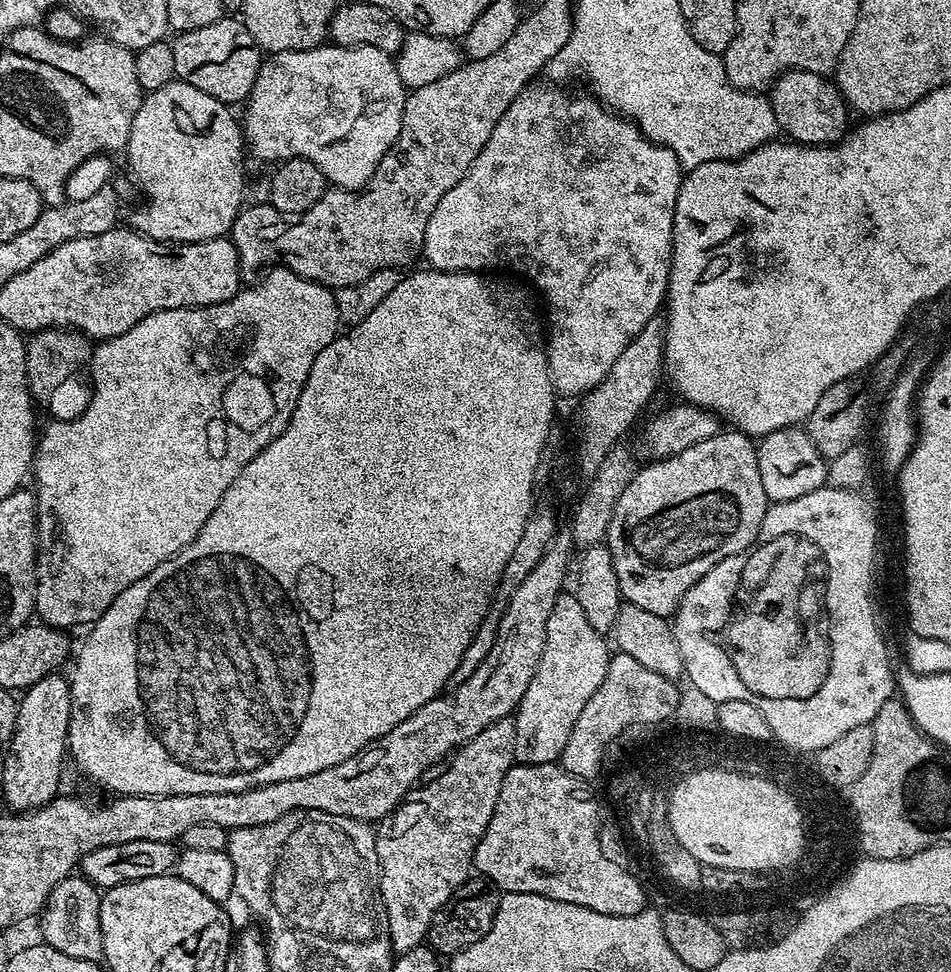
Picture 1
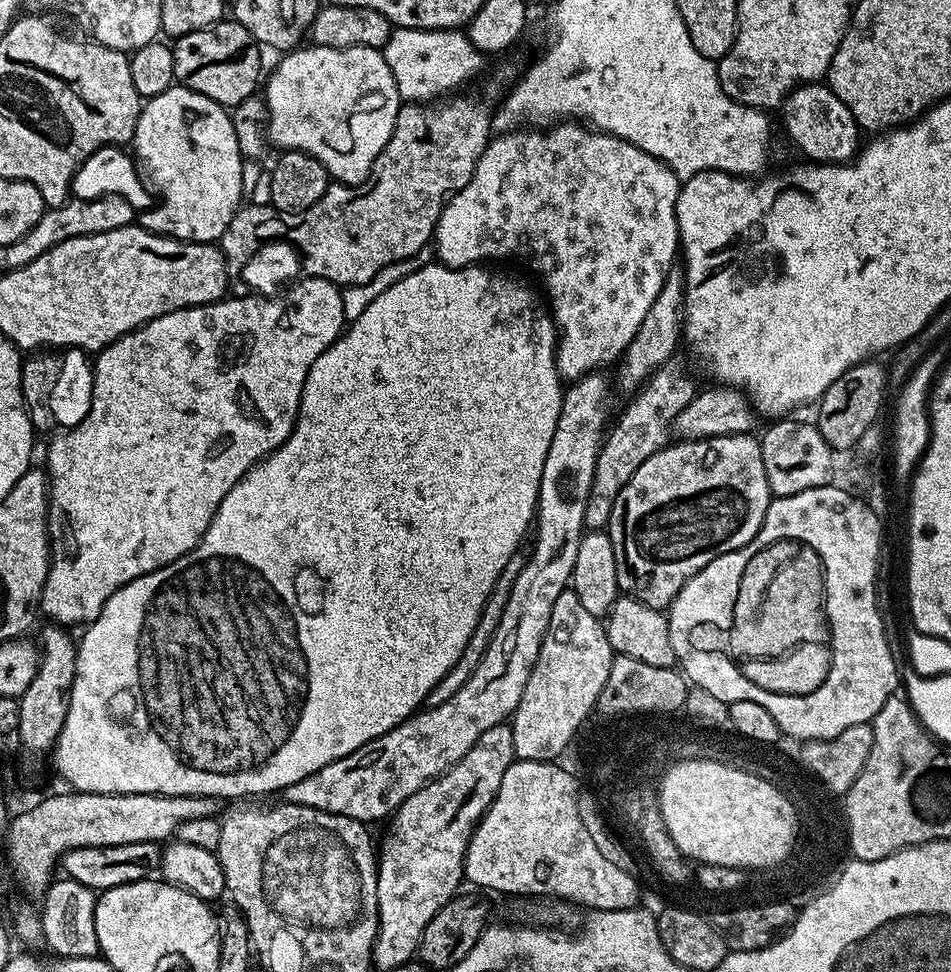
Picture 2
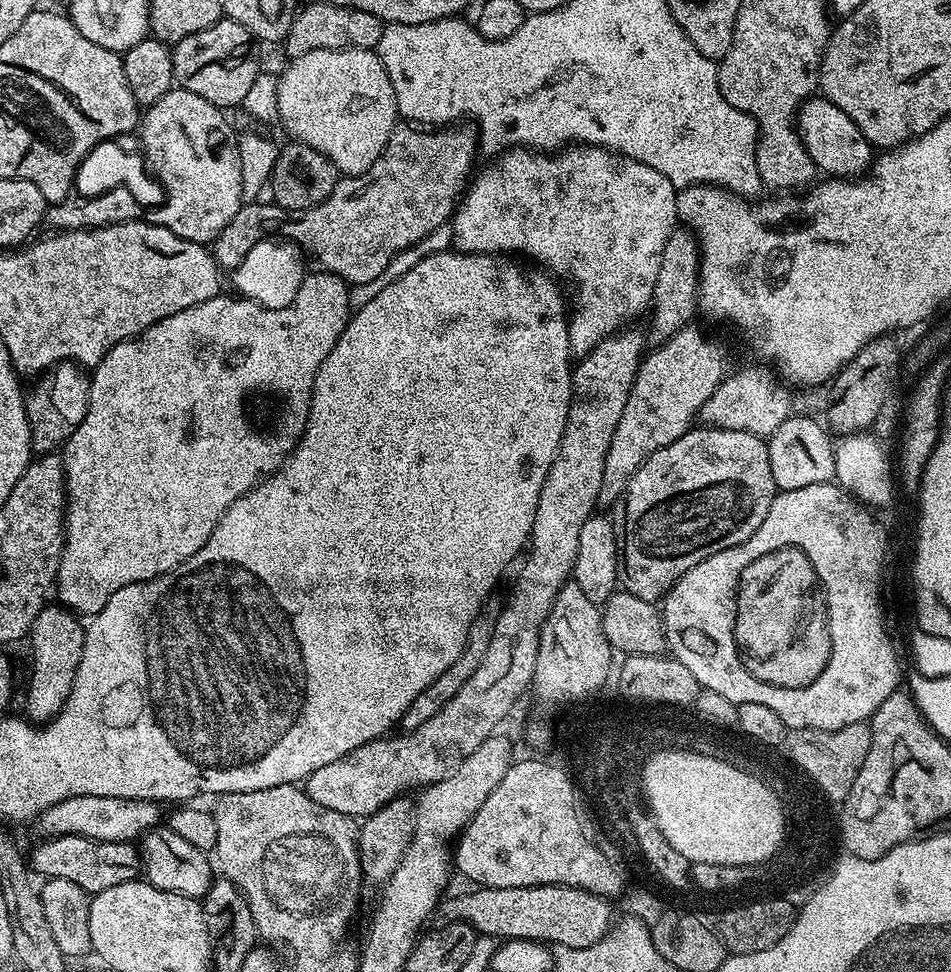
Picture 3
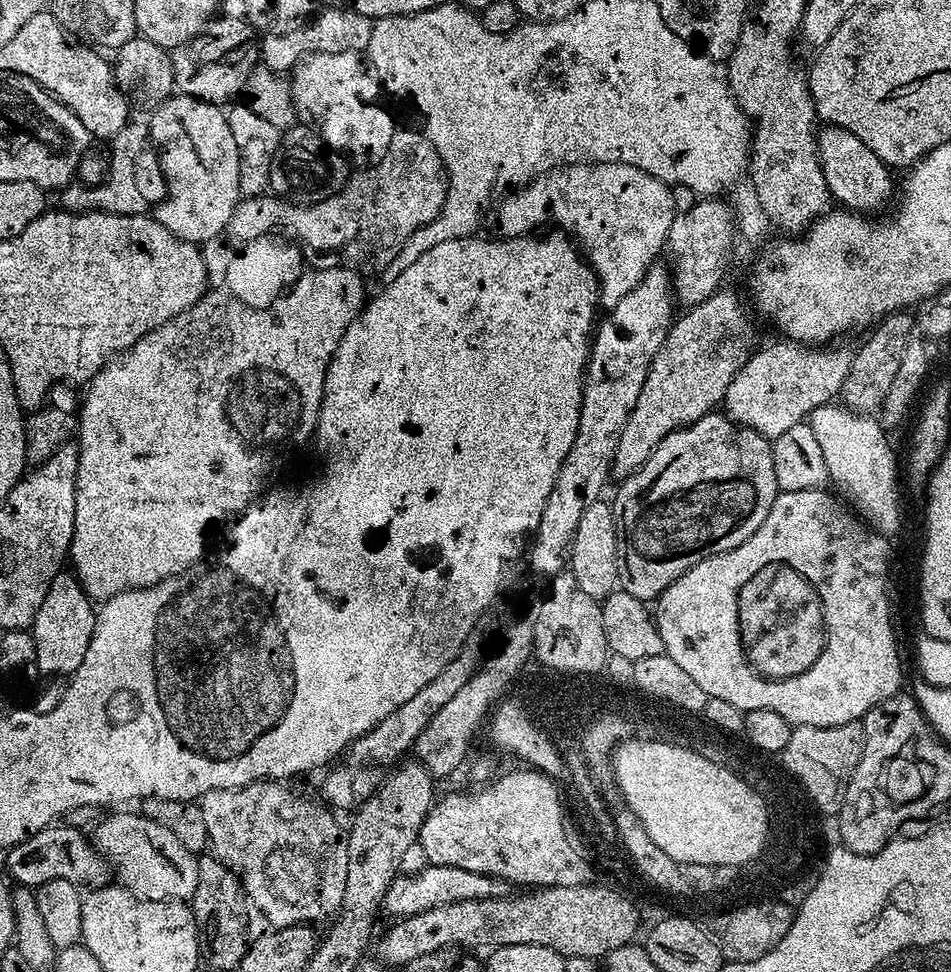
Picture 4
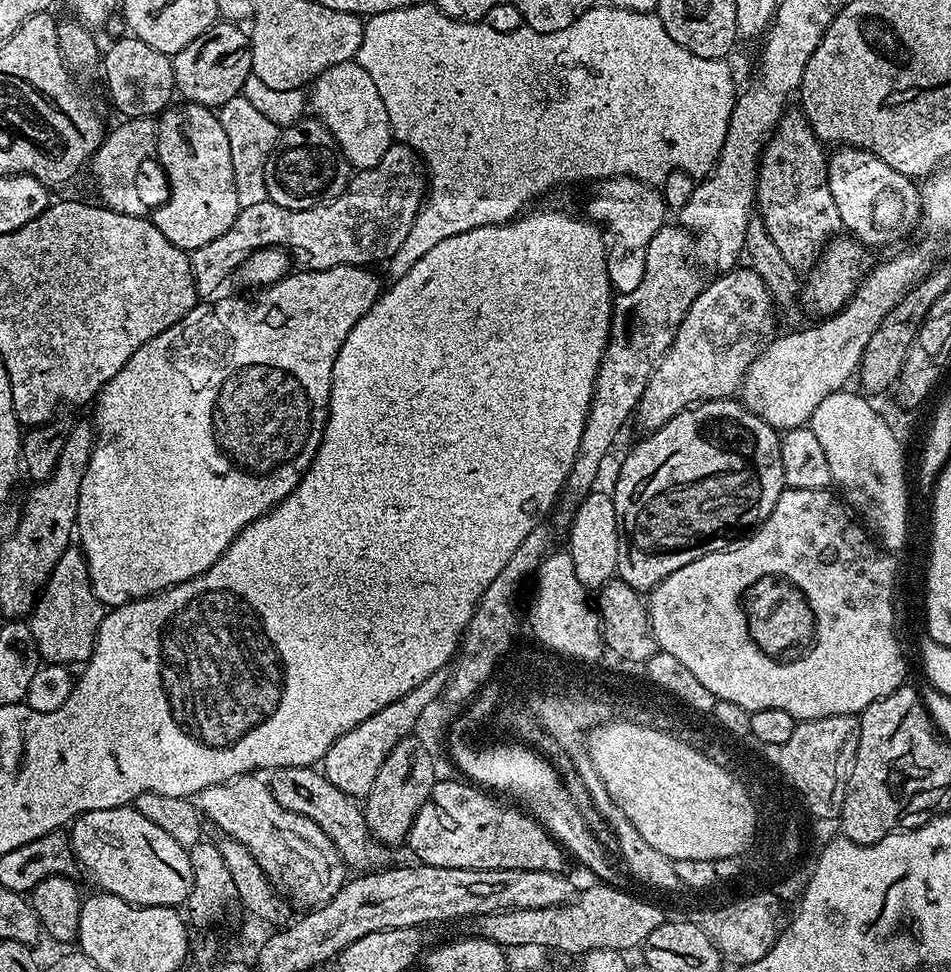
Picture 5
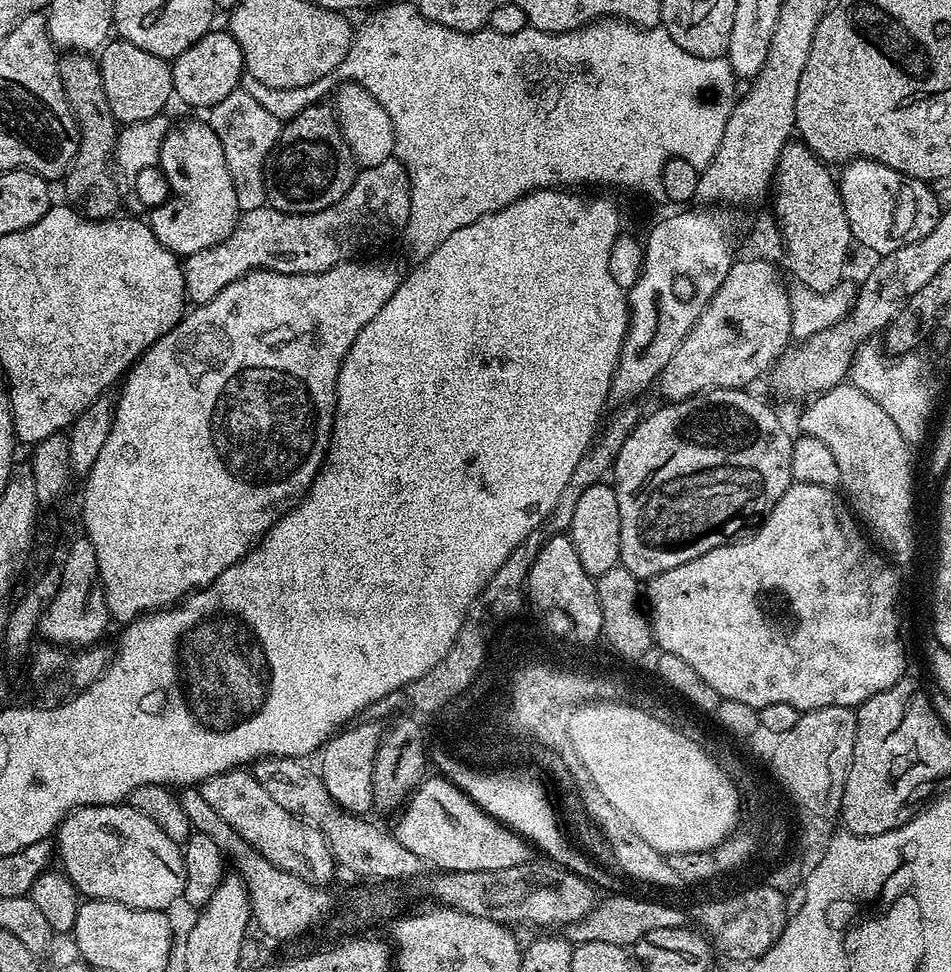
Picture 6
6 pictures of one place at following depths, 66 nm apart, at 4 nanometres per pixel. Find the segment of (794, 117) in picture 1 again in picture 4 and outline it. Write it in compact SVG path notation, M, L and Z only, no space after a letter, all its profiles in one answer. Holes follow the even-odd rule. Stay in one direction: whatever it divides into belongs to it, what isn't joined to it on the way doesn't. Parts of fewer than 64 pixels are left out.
M824 126L819 129L816 145L820 155L822 174L826 174L826 186L828 187L831 199L836 200L837 205L848 210L864 210L860 208L876 208L884 204L888 199L893 199L894 184L892 188L892 176L889 165L884 164L862 142L862 138L856 138L850 130L845 128L833 128Z

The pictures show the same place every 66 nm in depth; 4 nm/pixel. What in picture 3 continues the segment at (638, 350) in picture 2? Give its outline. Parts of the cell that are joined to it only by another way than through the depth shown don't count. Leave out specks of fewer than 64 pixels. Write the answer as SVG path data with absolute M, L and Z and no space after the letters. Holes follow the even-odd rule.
M677 227L670 234L662 250L662 266L658 266L658 282L654 282L654 294L650 305L652 321L646 327L646 336L653 345L665 344L678 330L693 323L692 315L698 312L700 290L700 246L687 227Z

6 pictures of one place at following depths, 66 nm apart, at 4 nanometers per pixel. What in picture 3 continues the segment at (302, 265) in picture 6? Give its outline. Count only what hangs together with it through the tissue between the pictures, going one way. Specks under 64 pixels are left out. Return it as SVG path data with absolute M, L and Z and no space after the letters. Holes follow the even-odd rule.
M457 122L451 126L441 127L439 130L425 130L420 126L397 126L393 128L388 144L382 150L382 154L374 162L374 166L370 166L370 170L364 173L363 176L344 176L337 179L336 185L332 193L321 202L316 204L313 208L307 208L304 212L299 213L295 218L285 218L286 213L283 208L277 208L275 203L267 202L248 202L240 207L238 214L234 214L234 218L226 227L220 232L214 241L214 255L216 257L217 265L224 270L233 270L239 266L240 259L255 243L265 238L272 238L277 235L276 220L282 218L284 220L280 224L281 237L287 238L295 244L299 244L305 253L316 263L315 267L322 272L333 272L336 276L341 276L349 285L362 284L370 282L371 279L378 277L386 270L387 264L392 258L402 250L406 250L410 246L414 246L414 242L422 242L422 238L426 238L434 230L445 227L449 223L450 217L453 215L454 209L457 207L458 201L461 199L462 193L465 191L466 185L469 183L470 177L473 175L472 163L478 157L478 132L471 123Z

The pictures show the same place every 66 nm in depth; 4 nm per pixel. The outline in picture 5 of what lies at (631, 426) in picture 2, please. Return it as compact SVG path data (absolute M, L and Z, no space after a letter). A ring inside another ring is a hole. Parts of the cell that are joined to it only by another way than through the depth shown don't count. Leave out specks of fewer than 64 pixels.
M737 266L730 272L721 272L715 277L717 280L709 279L696 296L686 318L682 320L682 326L678 328L670 350L666 350L666 354L658 362L640 399L638 420L640 416L640 424L644 430L660 428L670 422L670 418L694 404L706 400L726 400L741 391L744 375L756 359L758 349L773 335L772 327L776 324L776 316L772 313L774 297L768 291L768 283L756 273L755 267L744 267Z

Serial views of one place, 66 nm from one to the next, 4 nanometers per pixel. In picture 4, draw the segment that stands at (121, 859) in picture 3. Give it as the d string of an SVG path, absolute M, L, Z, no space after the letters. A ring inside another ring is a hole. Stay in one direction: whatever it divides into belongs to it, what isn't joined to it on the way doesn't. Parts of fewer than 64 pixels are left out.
M60 822L51 828L44 828L38 834L26 838L22 843L7 849L7 875L21 888L36 889L42 882L54 882L54 878L62 878L81 890L103 888L109 883L110 869L104 863L95 843L86 837L79 828L73 828Z

